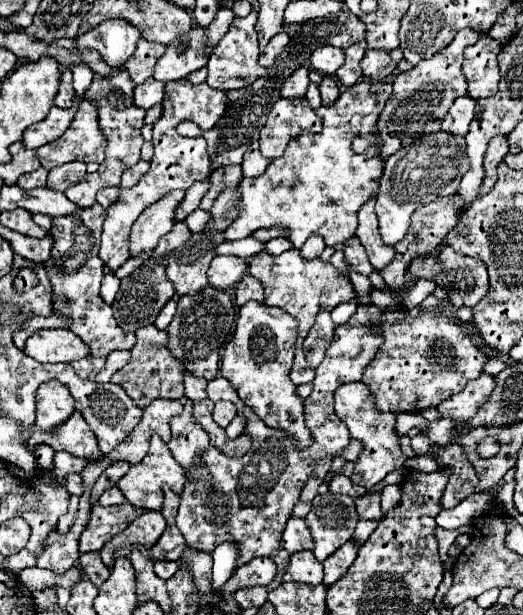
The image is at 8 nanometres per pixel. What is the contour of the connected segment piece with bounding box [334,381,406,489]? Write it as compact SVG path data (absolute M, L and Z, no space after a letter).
M360 381L356 383L346 383L342 387L338 387L334 399L334 411L336 415L346 423L348 431L352 437L356 437L358 441L364 443L364 451L356 460L352 479L356 485L362 485L366 489L372 489L376 483L380 483L390 471L404 467L406 463L406 455L402 455L400 451L400 443L398 443L398 435L394 433L394 415L392 413L378 413L374 407L374 399L368 395L368 387Z

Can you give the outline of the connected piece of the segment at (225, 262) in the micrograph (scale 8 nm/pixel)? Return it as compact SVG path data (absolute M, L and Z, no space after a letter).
M216 255L210 263L210 269L208 269L210 285L214 285L218 289L234 287L246 275L246 269L248 269L248 265L240 257L220 257L220 255Z

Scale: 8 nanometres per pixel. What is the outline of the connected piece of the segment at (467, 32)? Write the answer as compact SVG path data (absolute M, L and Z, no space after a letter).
M462 29L446 49L438 51L438 55L424 59L422 63L414 65L406 73L400 73L394 79L394 91L386 101L384 111L378 119L378 135L382 139L382 149L380 149L382 161L386 161L398 149L416 141L418 137L422 137L422 133L438 131L450 105L458 97L468 95L468 81L462 75L462 51L466 45L478 41L478 37L480 33L472 29Z

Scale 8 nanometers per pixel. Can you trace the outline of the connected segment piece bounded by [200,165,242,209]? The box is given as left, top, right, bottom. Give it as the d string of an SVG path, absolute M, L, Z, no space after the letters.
M230 165L230 167L222 167L216 169L210 175L210 189L204 193L200 207L202 209L210 209L214 199L228 187L238 187L238 183L242 181L242 167L240 165Z

